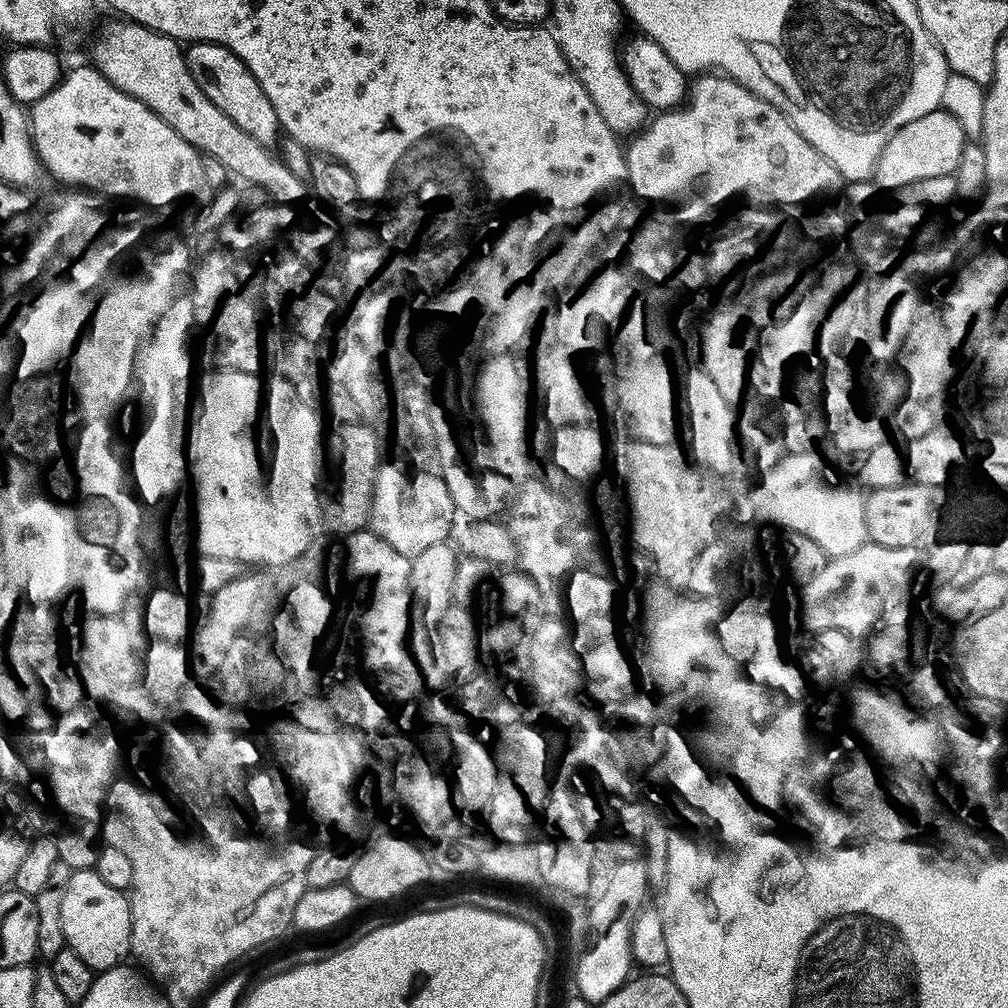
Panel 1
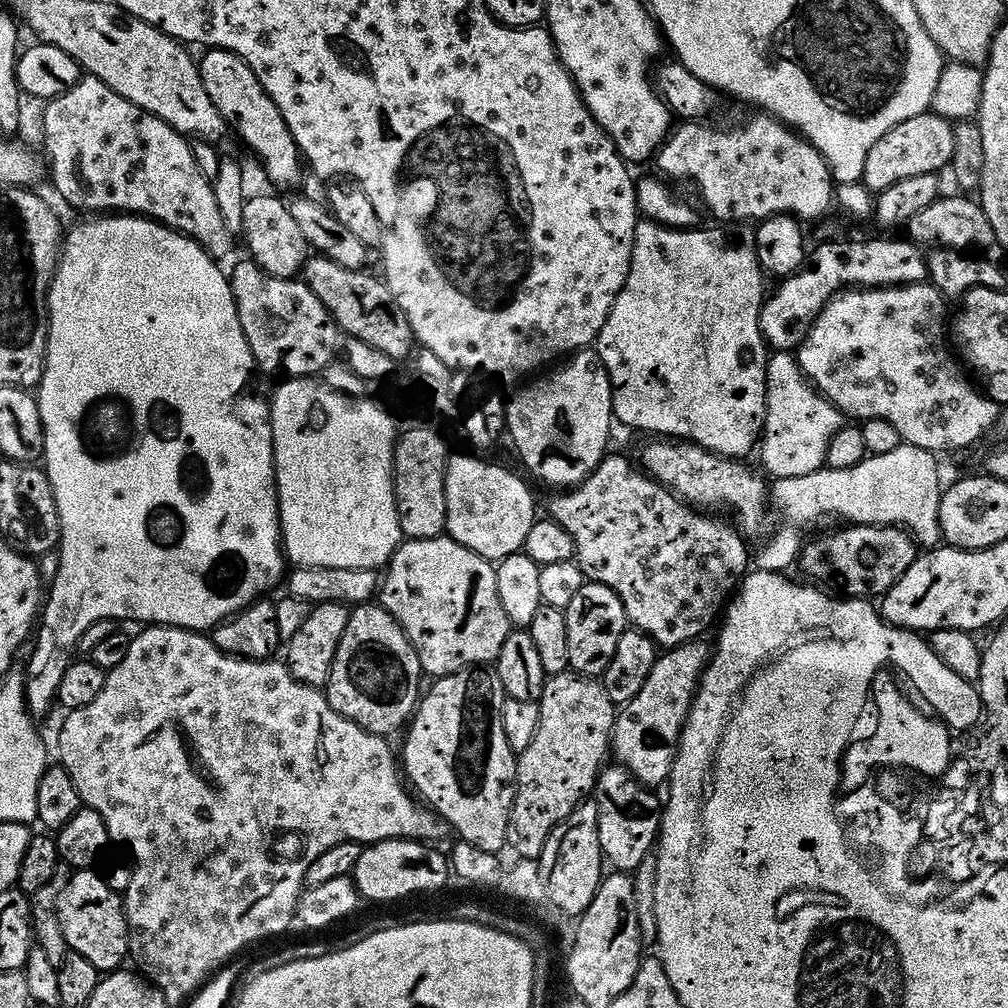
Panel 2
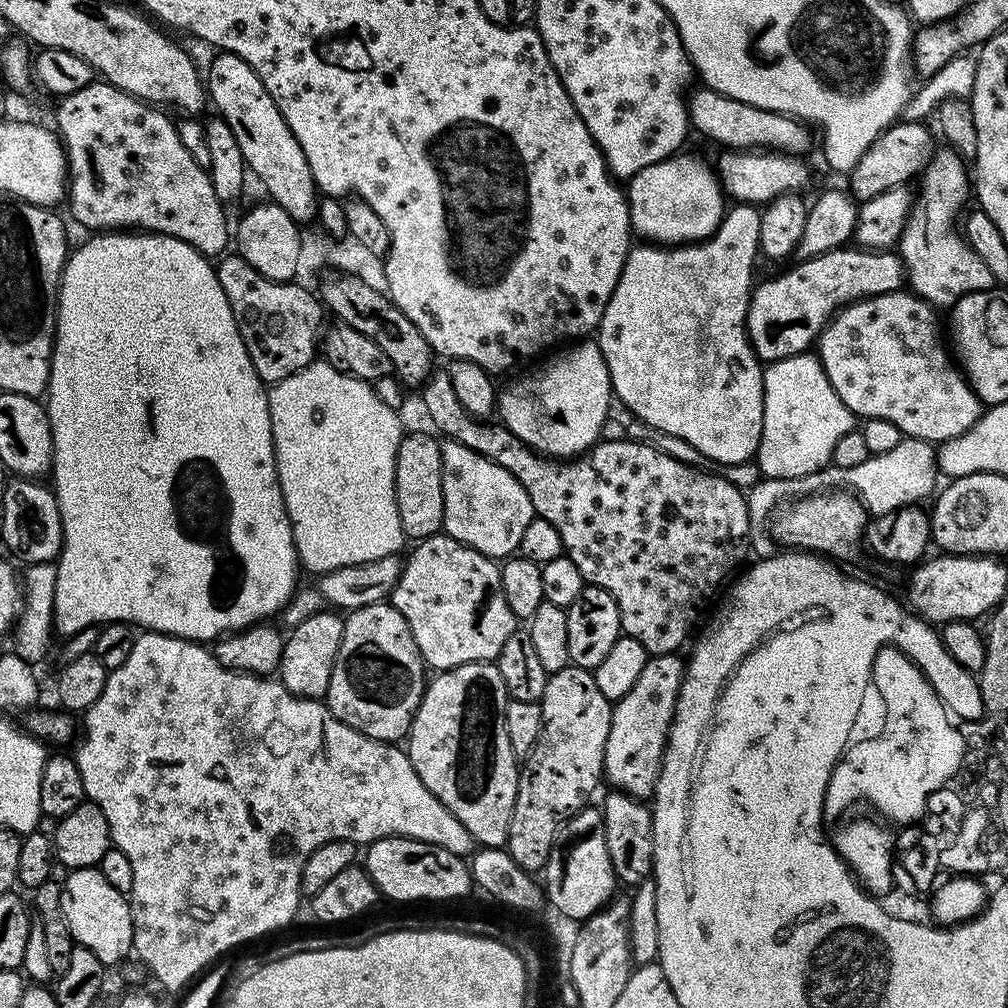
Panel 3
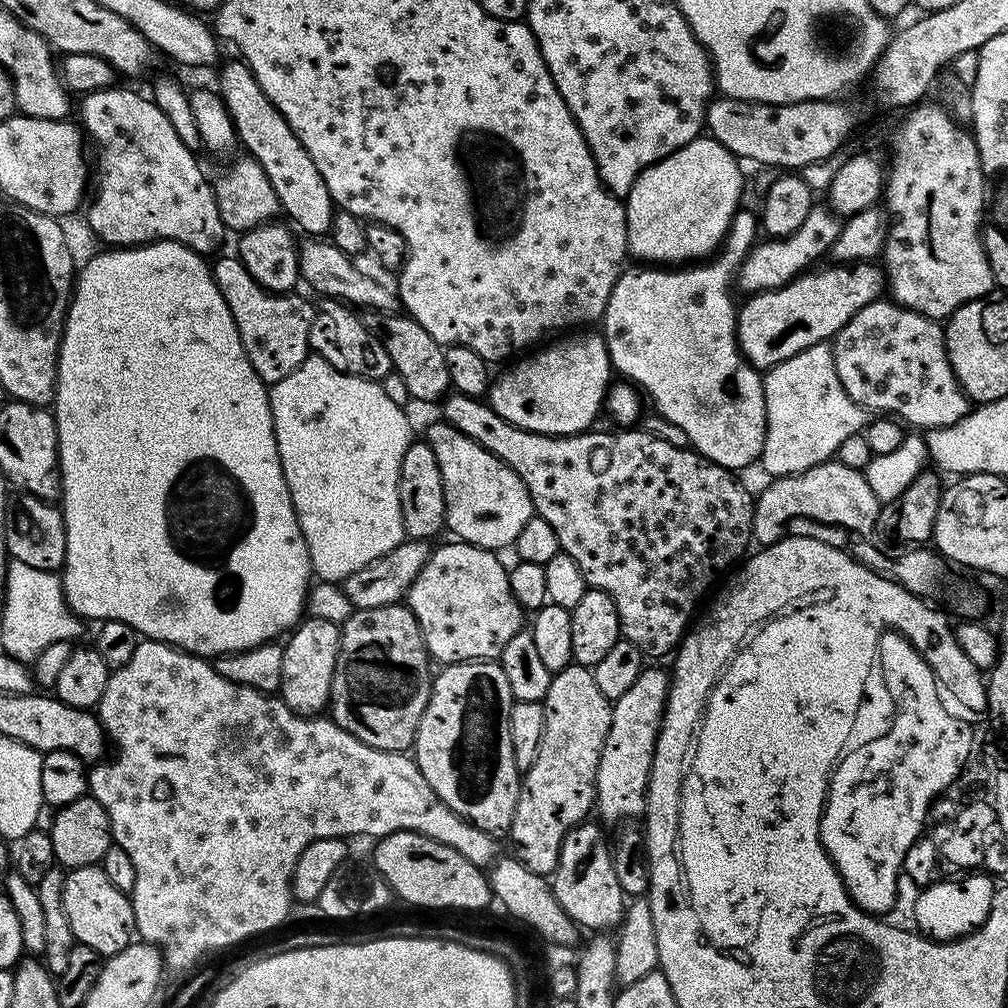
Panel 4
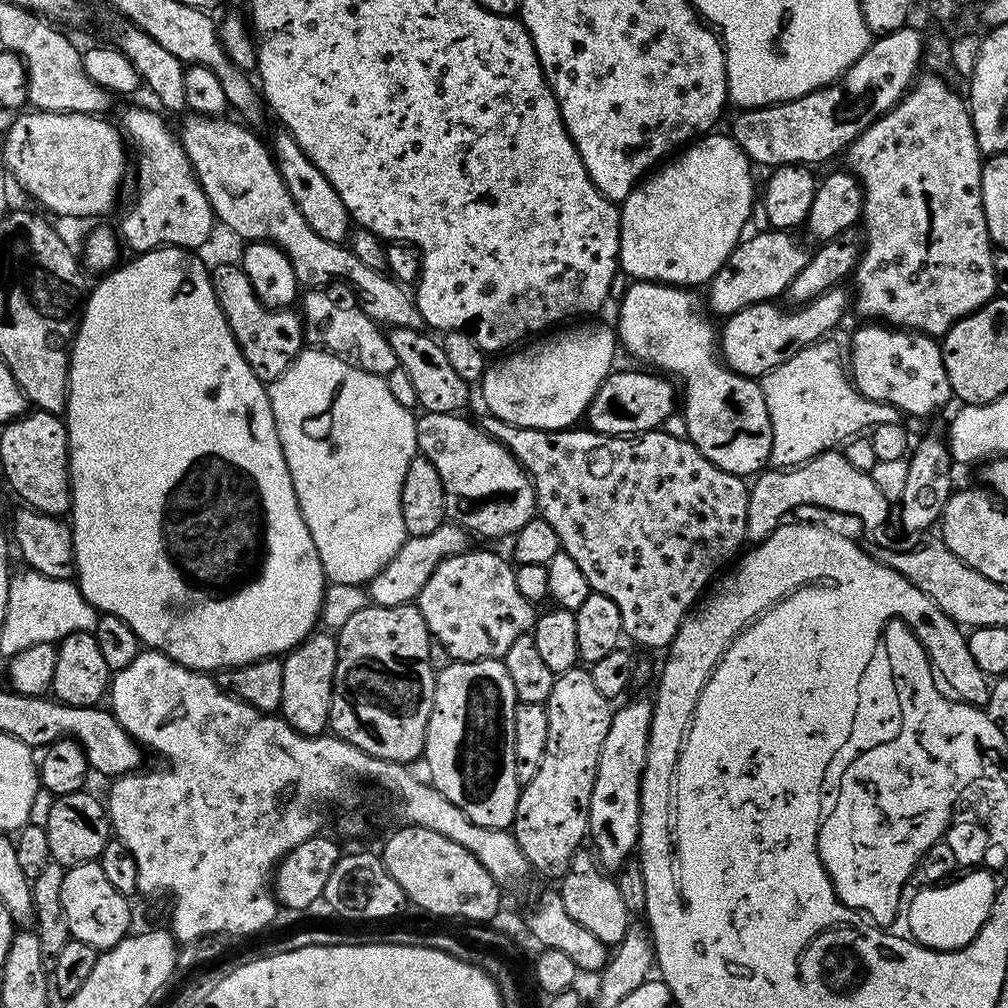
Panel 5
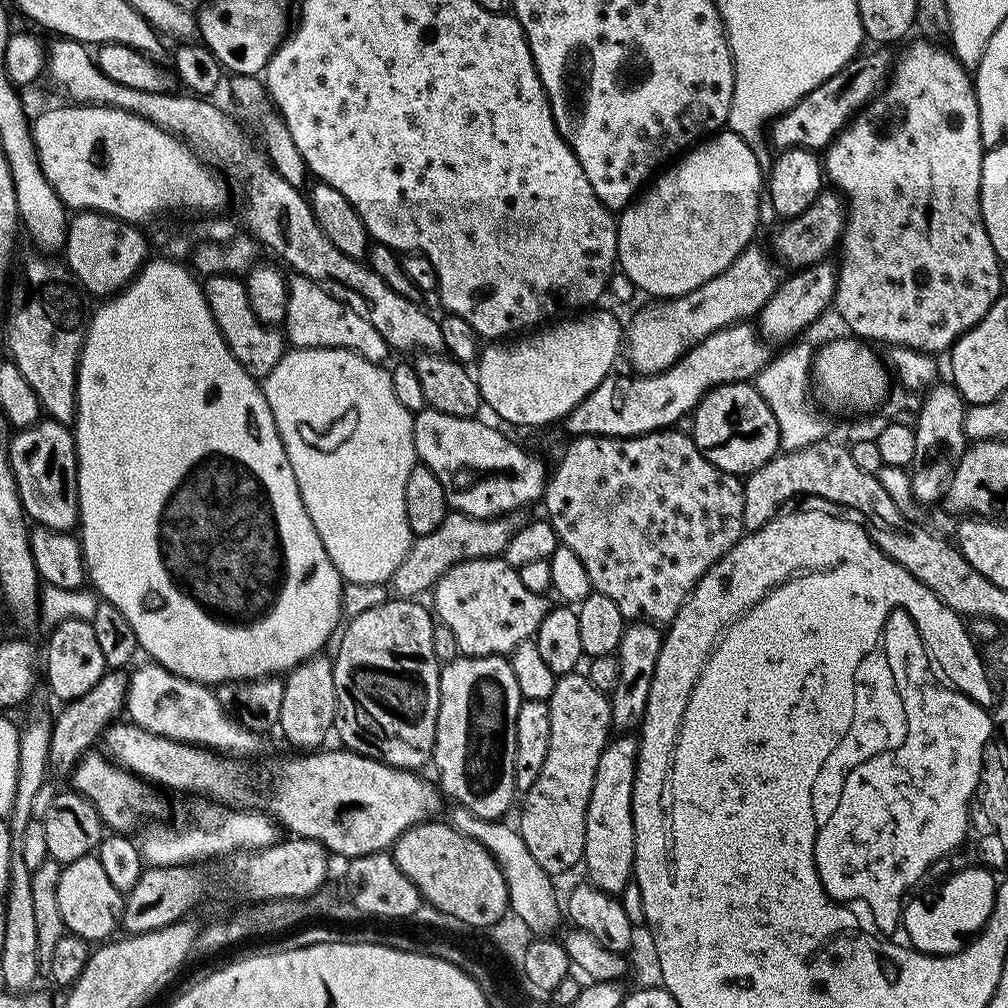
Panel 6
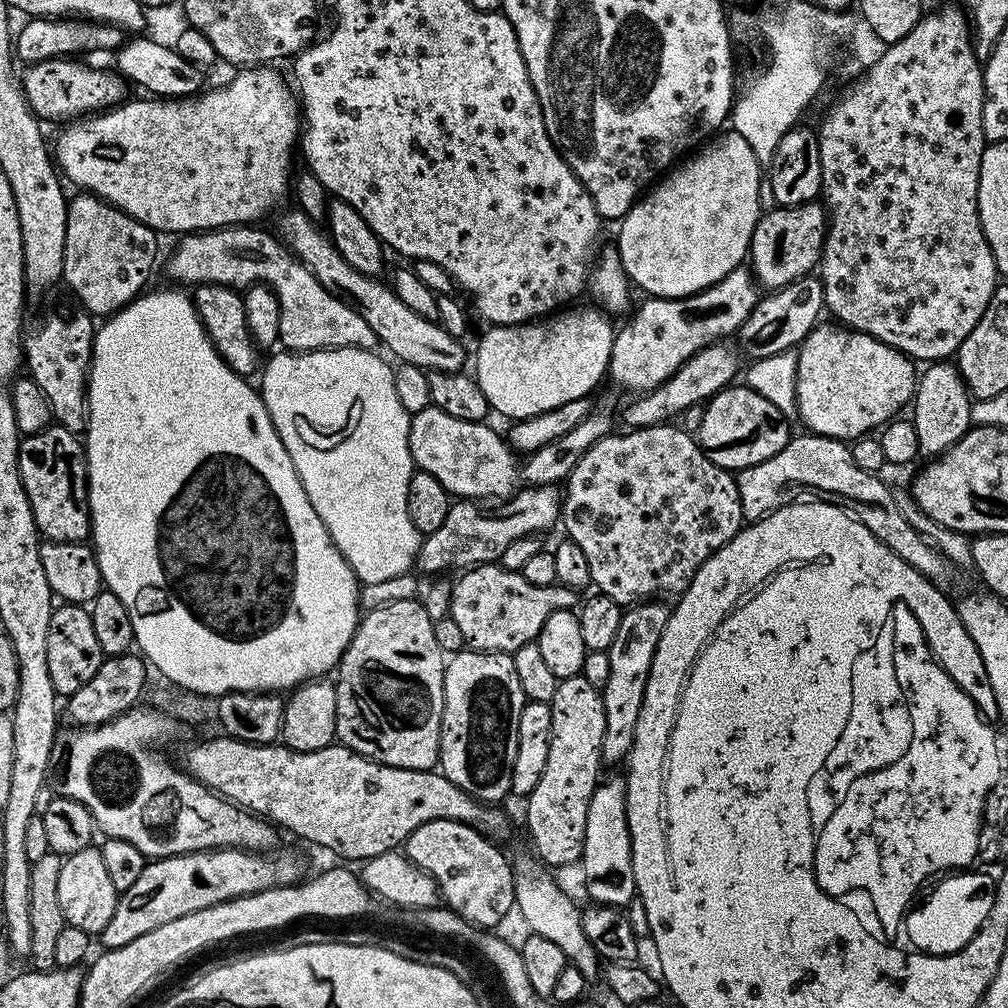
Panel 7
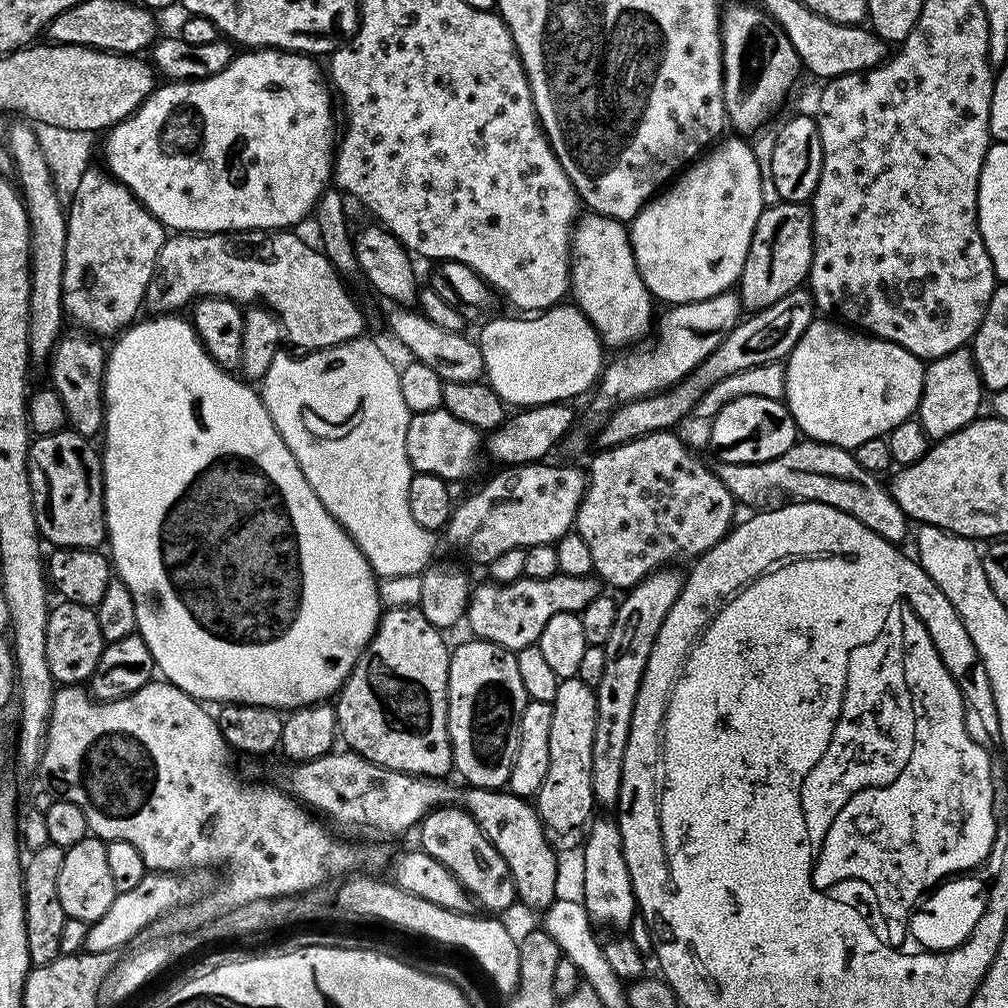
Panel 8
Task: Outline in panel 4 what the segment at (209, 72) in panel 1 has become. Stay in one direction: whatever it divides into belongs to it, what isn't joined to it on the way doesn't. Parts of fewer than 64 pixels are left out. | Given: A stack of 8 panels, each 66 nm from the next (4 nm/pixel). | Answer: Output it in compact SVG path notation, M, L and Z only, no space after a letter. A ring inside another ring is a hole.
M235 59L221 70L218 91L236 127L237 141L245 144L247 155L258 161L262 170L266 170L266 178L270 178L270 186L274 186L274 194L278 194L283 215L288 215L302 231L309 232L309 237L327 237L332 231L334 205L326 182L322 182L322 174L318 174L314 158L306 154L286 118L282 118L270 98L266 98L247 64L243 59Z

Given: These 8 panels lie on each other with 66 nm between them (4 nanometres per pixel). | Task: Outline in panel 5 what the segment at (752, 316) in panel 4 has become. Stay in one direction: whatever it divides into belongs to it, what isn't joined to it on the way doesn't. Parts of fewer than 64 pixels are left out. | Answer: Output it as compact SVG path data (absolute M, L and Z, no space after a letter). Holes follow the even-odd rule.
M837 286L818 298L812 299L809 304L799 305L796 309L778 307L777 303L767 301L755 303L740 309L725 319L720 328L718 348L721 359L732 372L740 376L759 379L768 371L786 362L796 352L808 345L823 339L844 316L850 308L850 298Z

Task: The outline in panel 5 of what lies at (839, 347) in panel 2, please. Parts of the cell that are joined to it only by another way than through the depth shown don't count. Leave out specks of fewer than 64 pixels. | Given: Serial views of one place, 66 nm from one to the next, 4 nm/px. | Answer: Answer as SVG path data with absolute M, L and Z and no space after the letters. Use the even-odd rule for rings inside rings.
M864 326L852 336L852 368L854 385L867 399L880 400L901 409L904 414L928 416L936 412L947 400L953 399L952 387L946 378L946 366L942 362L940 345L924 332L914 332L895 326Z

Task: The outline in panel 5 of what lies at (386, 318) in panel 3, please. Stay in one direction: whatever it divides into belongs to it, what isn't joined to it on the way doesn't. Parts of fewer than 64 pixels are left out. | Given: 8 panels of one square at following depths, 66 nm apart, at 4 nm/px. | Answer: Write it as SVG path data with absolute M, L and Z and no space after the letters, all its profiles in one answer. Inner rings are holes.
M393 328L387 333L390 342L390 350L394 350L398 367L406 370L410 377L410 382L414 385L417 405L424 412L434 414L450 414L451 412L460 414L465 411L472 392L469 381L459 376L457 371L450 366L450 361L446 359L446 350L442 350L440 340L431 340L419 328Z

